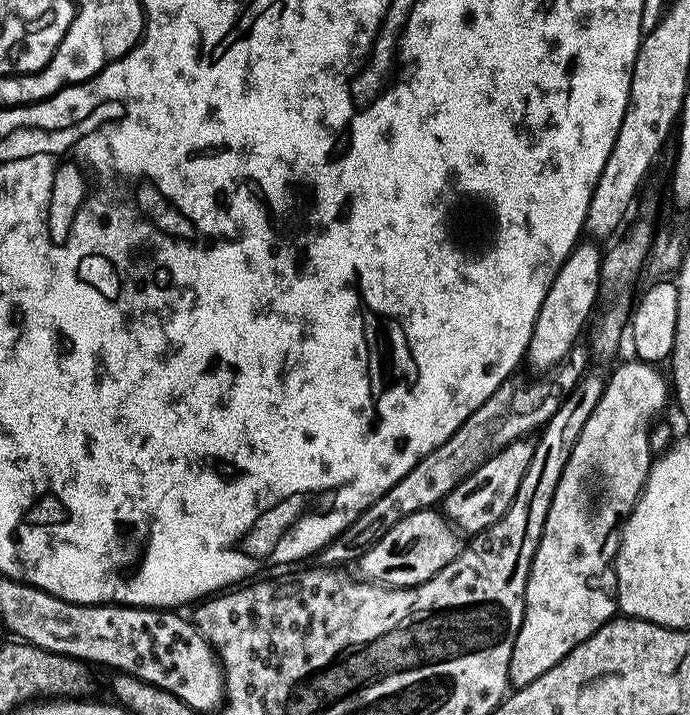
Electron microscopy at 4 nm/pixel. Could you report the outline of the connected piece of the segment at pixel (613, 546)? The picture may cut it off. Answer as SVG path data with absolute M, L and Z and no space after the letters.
M635 362L636 364L624 364L621 368L616 368L607 377L604 392L597 405L594 406L593 412L586 419L586 424L580 431L580 437L576 440L574 450L570 454L570 458L566 462L566 466L560 475L558 486L554 490L554 498L550 502L550 510L548 517L544 523L544 533L540 535L540 545L536 551L536 557L532 559L532 568L528 572L528 585L524 591L524 617L522 618L522 626L518 630L518 638L514 642L514 650L510 654L510 666L508 667L508 678L513 689L525 688L530 682L534 682L534 678L538 678L542 674L546 674L546 670L550 670L558 662L562 662L562 658L566 658L566 654L570 654L570 650L574 650L574 646L578 646L586 638L590 638L590 634L594 634L600 627L617 615L618 605L616 603L616 574L613 568L613 561L616 558L616 552L620 549L620 531L625 520L634 510L634 506L640 501L640 496L644 492L644 485L648 483L648 471L652 469L652 461L654 459L653 452L648 445L648 436L652 432L652 427L656 419L655 416L665 411L664 403L670 400L670 384L664 376L659 372L659 367L653 366L648 362Z

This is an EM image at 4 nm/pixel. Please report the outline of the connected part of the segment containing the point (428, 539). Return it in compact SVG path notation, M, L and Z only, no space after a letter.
M436 510L404 516L402 522L392 524L389 529L373 548L365 547L364 553L358 557L360 572L364 575L361 577L373 584L390 588L415 588L438 574L438 570L445 568L462 551L461 537L454 531L453 525Z

